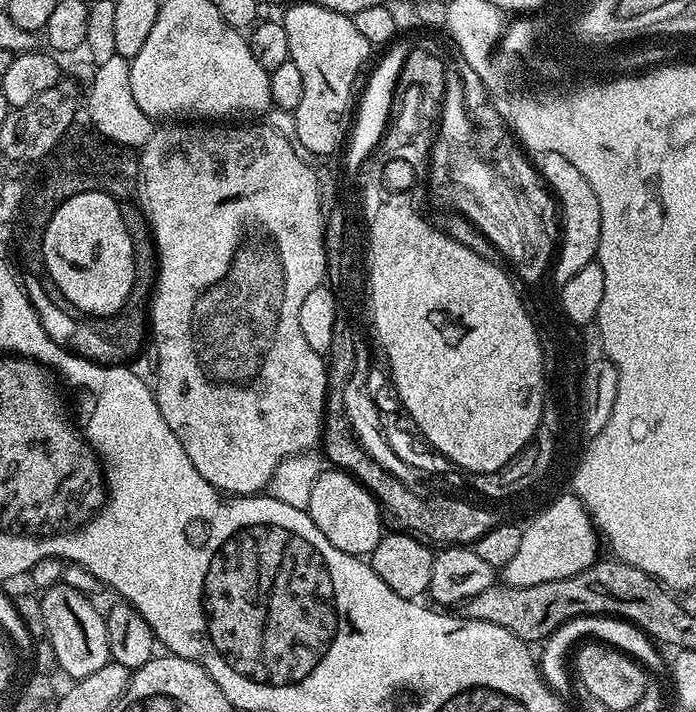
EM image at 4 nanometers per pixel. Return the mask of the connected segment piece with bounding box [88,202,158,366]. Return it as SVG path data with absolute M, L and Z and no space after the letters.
M125 203L122 211L126 230L132 239L132 257L136 263L136 282L126 298L126 302L112 316L100 316L100 324L96 324L96 340L88 340L88 352L92 352L92 360L95 364L107 364L109 366L124 366L136 358L146 344L146 325L150 320L150 297L154 292L154 281L158 275L158 253L154 243L154 237L147 216L144 215L143 207Z

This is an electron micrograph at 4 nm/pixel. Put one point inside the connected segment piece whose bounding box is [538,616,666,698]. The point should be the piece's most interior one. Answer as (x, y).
(617, 633)

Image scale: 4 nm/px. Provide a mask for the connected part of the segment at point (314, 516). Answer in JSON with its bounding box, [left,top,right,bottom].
[306,471,382,558]

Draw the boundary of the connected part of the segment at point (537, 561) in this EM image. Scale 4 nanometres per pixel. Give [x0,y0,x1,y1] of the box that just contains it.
[502,494,602,586]

